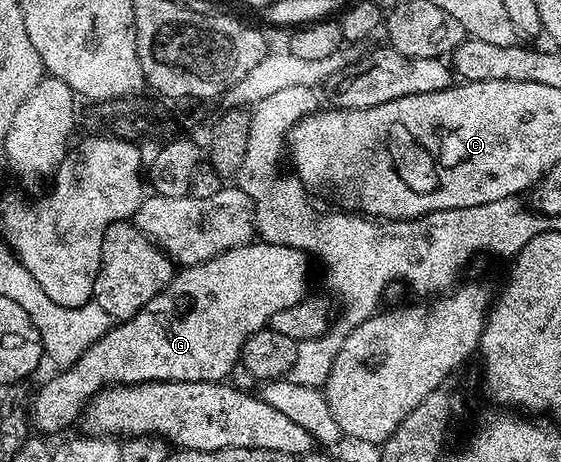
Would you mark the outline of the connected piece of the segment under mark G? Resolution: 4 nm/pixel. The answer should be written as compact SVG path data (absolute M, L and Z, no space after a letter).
M260 240L252 241L245 246L235 246L231 250L226 250L223 254L213 256L209 260L199 262L195 266L189 266L180 269L175 277L171 279L159 295L153 300L149 300L149 304L145 304L145 308L141 308L141 312L137 312L133 317L126 319L122 324L114 325L106 335L97 342L97 344L87 350L85 356L81 360L74 363L72 366L60 369L56 378L51 378L39 391L35 394L35 414L33 410L33 422L44 430L42 433L55 434L58 430L63 430L66 426L71 426L80 421L81 415L91 397L98 394L100 390L109 386L137 386L141 382L222 382L231 373L231 369L240 361L243 353L243 346L249 340L251 334L256 334L261 329L264 329L270 323L271 318L277 312L281 312L281 308L289 308L303 301L308 297L307 290L307 261L308 255L304 251L293 247L283 247L277 244L262 242Z

